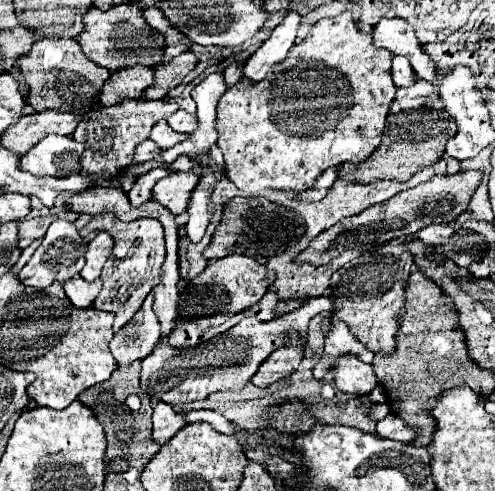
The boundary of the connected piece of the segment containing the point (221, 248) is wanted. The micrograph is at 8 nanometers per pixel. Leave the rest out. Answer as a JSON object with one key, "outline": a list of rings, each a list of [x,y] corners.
{"outline":[[[234,198],[224,212],[224,220],[218,226],[210,246],[206,248],[204,258],[218,260],[230,254],[248,254],[258,262],[266,264],[270,256],[284,252],[304,234],[306,234],[306,224],[300,214],[284,210],[278,204],[270,202],[268,198]]]}

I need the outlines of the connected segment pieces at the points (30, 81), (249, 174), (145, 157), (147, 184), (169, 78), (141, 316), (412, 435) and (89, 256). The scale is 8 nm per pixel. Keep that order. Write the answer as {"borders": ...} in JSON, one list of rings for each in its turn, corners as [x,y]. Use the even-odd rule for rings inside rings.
{"borders":[[[[42,38],[32,52],[20,60],[20,78],[28,84],[30,92],[26,102],[34,110],[62,110],[70,114],[86,114],[98,106],[100,90],[110,78],[110,70],[94,64],[80,48],[76,40]]],[[[348,10],[334,18],[322,18],[312,28],[308,38],[304,38],[300,44],[294,44],[290,48],[288,58],[320,58],[320,62],[324,62],[324,66],[332,66],[332,76],[328,76],[328,96],[320,98],[316,94],[316,98],[298,98],[298,104],[300,104],[300,110],[320,112],[320,114],[340,114],[340,110],[348,110],[348,118],[344,118],[344,134],[340,134],[340,130],[336,130],[336,138],[328,138],[328,142],[324,142],[324,138],[296,138],[296,112],[280,110],[280,102],[262,102],[262,98],[258,98],[258,94],[260,94],[260,90],[264,90],[264,86],[258,86],[248,80],[240,80],[230,90],[226,90],[226,94],[220,98],[218,118],[216,118],[218,146],[222,148],[222,154],[224,154],[226,176],[240,190],[260,192],[264,188],[278,188],[278,190],[302,192],[302,190],[312,188],[316,178],[326,168],[336,166],[336,162],[340,162],[340,158],[344,158],[344,162],[348,162],[348,158],[352,158],[354,164],[360,164],[380,144],[380,136],[382,136],[384,122],[386,122],[386,116],[390,110],[390,102],[396,96],[396,84],[392,82],[392,74],[390,74],[392,54],[384,48],[376,48],[372,44],[372,36],[358,30],[358,26],[354,24],[352,14]],[[344,78],[348,78],[348,82],[352,82],[352,86],[344,86]]],[[[144,140],[138,148],[136,148],[136,152],[134,152],[134,158],[132,158],[132,166],[138,166],[138,164],[144,164],[144,162],[148,162],[148,160],[152,160],[154,156],[158,156],[158,152],[160,152],[160,148],[152,142],[152,140]]],[[[156,168],[156,170],[150,170],[150,172],[138,176],[136,182],[134,182],[134,186],[132,186],[132,190],[128,192],[130,204],[138,208],[138,206],[142,206],[144,202],[152,200],[152,188],[154,188],[154,184],[156,184],[158,180],[162,180],[166,174],[168,174],[168,170]]],[[[184,52],[176,56],[172,62],[158,66],[156,72],[156,82],[144,92],[144,98],[148,100],[162,100],[172,88],[176,88],[188,72],[192,72],[198,64],[198,58],[194,52]]],[[[150,294],[144,300],[142,308],[136,312],[136,316],[114,334],[110,342],[110,352],[116,358],[118,366],[128,366],[134,360],[146,358],[158,344],[160,324],[156,322],[152,302],[154,298]]],[[[388,414],[386,418],[382,418],[376,426],[376,432],[382,434],[384,438],[402,440],[402,442],[414,442],[418,438],[418,432],[408,428],[408,424],[404,424],[404,420],[400,420],[394,414]]],[[[100,232],[100,234],[88,244],[88,250],[86,250],[86,254],[84,254],[86,266],[84,266],[82,272],[80,272],[80,276],[82,276],[84,280],[92,282],[92,280],[96,280],[96,278],[100,276],[104,262],[110,258],[112,246],[114,246],[114,242],[112,242],[112,238],[110,238],[106,232]]]]}

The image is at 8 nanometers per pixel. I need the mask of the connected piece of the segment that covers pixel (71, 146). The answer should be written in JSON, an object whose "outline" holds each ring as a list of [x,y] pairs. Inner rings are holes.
{"outline":[[[48,136],[20,158],[20,170],[34,176],[68,176],[80,172],[84,146],[72,136]]]}

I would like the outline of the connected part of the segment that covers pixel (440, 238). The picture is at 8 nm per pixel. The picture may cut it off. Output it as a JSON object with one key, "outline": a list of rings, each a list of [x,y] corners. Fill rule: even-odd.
{"outline":[[[430,224],[418,232],[418,240],[430,242],[430,244],[444,244],[454,234],[454,228],[448,228],[450,224]]]}

